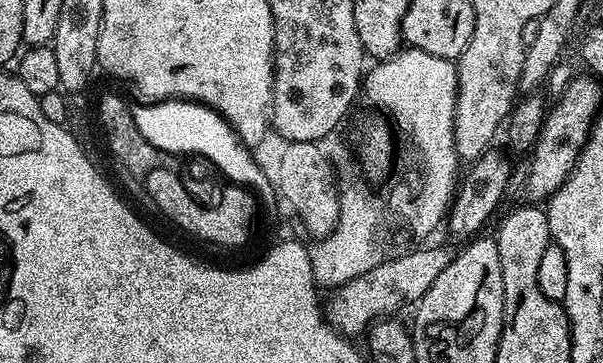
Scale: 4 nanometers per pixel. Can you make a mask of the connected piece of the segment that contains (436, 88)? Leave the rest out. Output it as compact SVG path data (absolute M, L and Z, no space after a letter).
M410 47L373 65L362 81L363 99L381 108L385 117L392 116L395 131L404 132L412 147L412 165L405 170L404 180L393 186L388 208L410 235L428 236L445 223L458 187L458 157L454 146L456 65L446 58L426 54L426 50Z

